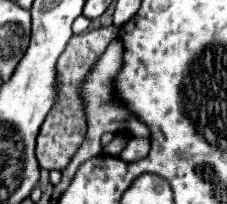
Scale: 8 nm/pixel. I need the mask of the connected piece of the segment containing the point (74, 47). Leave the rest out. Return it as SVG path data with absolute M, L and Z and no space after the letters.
M102 27L102 29L94 29L94 31L86 31L82 35L76 35L74 39L68 41L64 53L60 55L58 67L56 67L56 80L58 81L58 91L60 91L58 93L58 103L46 115L46 119L40 127L40 133L38 133L38 143L36 143L36 159L38 159L42 169L62 171L70 163L76 149L80 147L80 143L84 139L84 133L88 129L88 121L86 121L84 101L80 97L79 84L88 75L92 65L96 65L96 61L102 57L102 53L112 43L112 39L118 37L116 29L118 27Z

